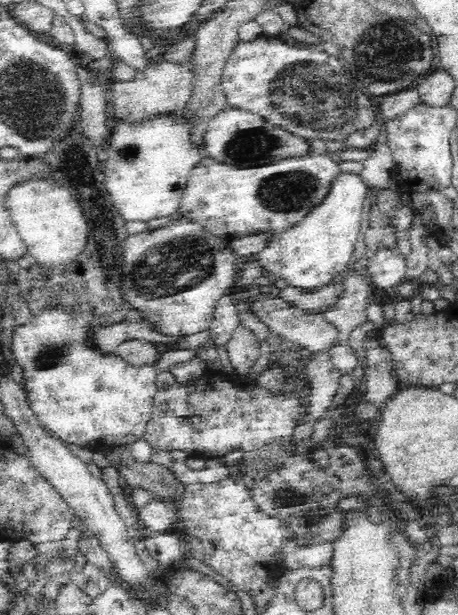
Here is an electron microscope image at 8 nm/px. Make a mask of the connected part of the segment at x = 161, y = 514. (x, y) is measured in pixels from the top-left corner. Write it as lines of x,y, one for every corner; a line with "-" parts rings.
154,497
137,510
140,528
151,538
155,532
170,532
178,524
177,510
170,501

